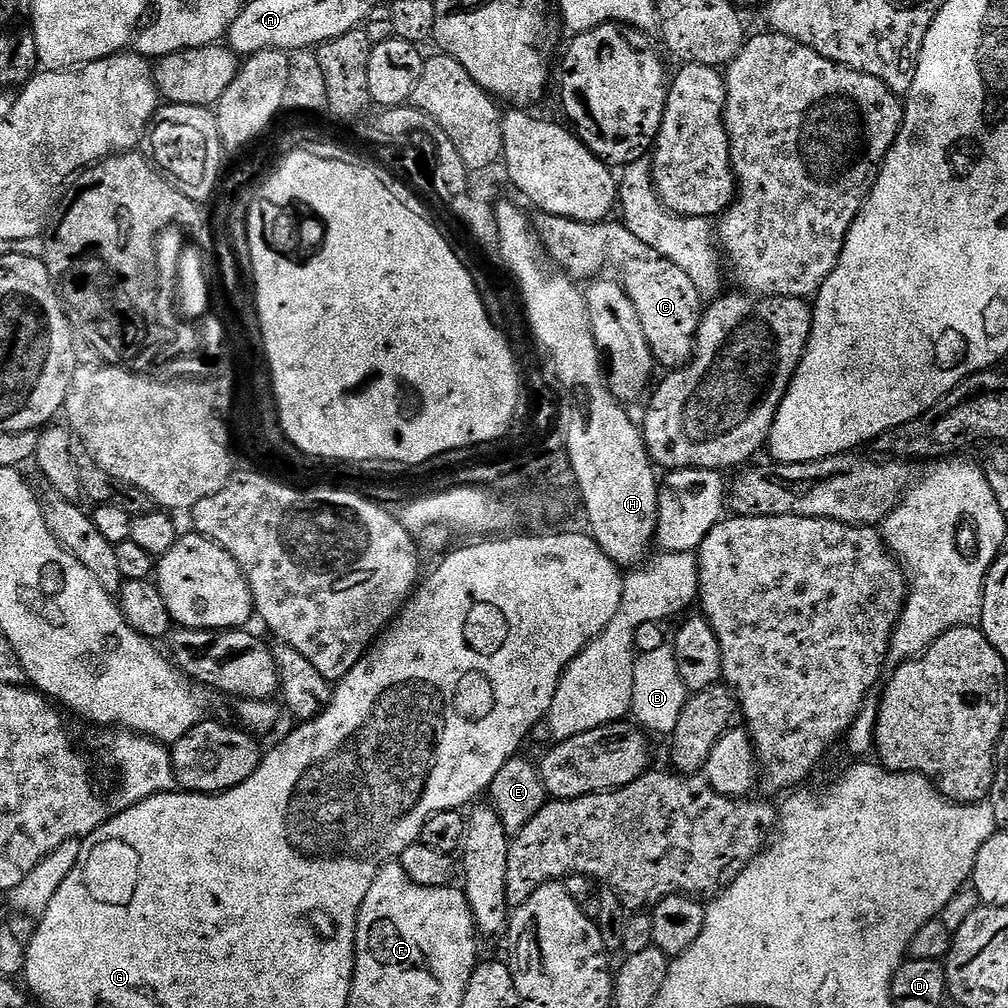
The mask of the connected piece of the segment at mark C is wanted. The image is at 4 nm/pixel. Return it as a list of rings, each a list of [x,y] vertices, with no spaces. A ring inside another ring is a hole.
[[[544,216],[541,221],[541,224],[540,221],[538,224],[538,231],[543,251],[547,255],[549,252],[552,255],[551,263],[561,272],[568,273],[573,280],[587,281],[597,274],[603,273],[600,271],[607,264],[612,268],[621,268],[624,271],[624,276],[622,275],[624,289],[628,291],[638,310],[638,322],[642,322],[646,342],[652,351],[652,359],[659,367],[661,364],[664,370],[675,370],[692,359],[692,351],[696,349],[696,331],[702,315],[702,301],[694,282],[690,282],[690,278],[686,278],[685,272],[678,270],[678,266],[674,266],[674,262],[662,258],[662,254],[658,254],[658,250],[654,250],[650,246],[646,246],[646,242],[634,238],[634,234],[630,234],[630,230],[622,222],[583,224],[561,216]]]

